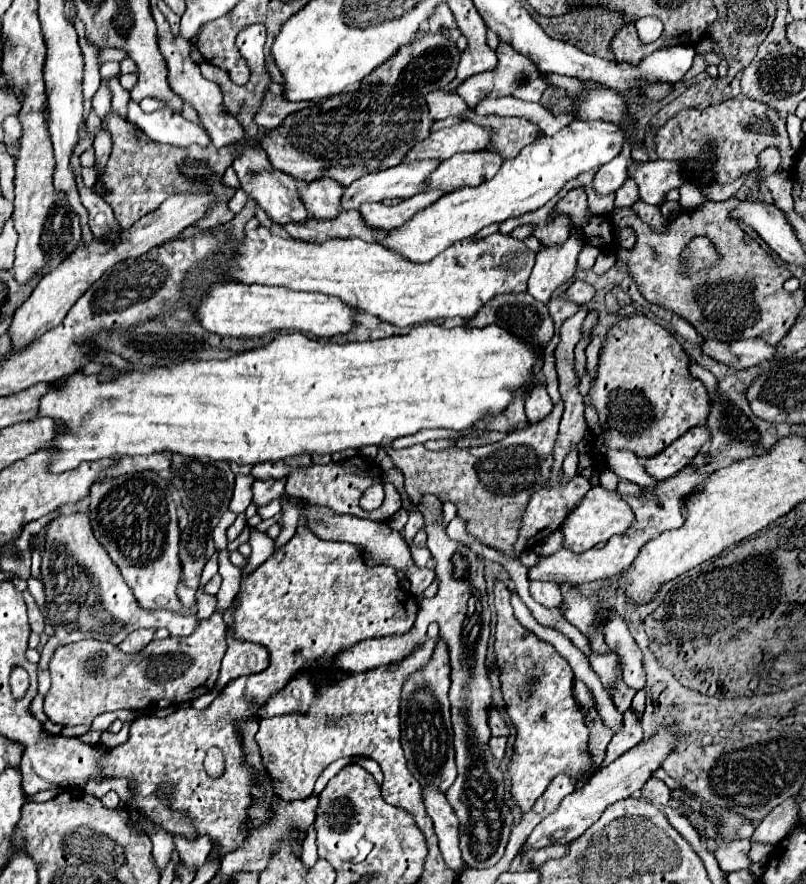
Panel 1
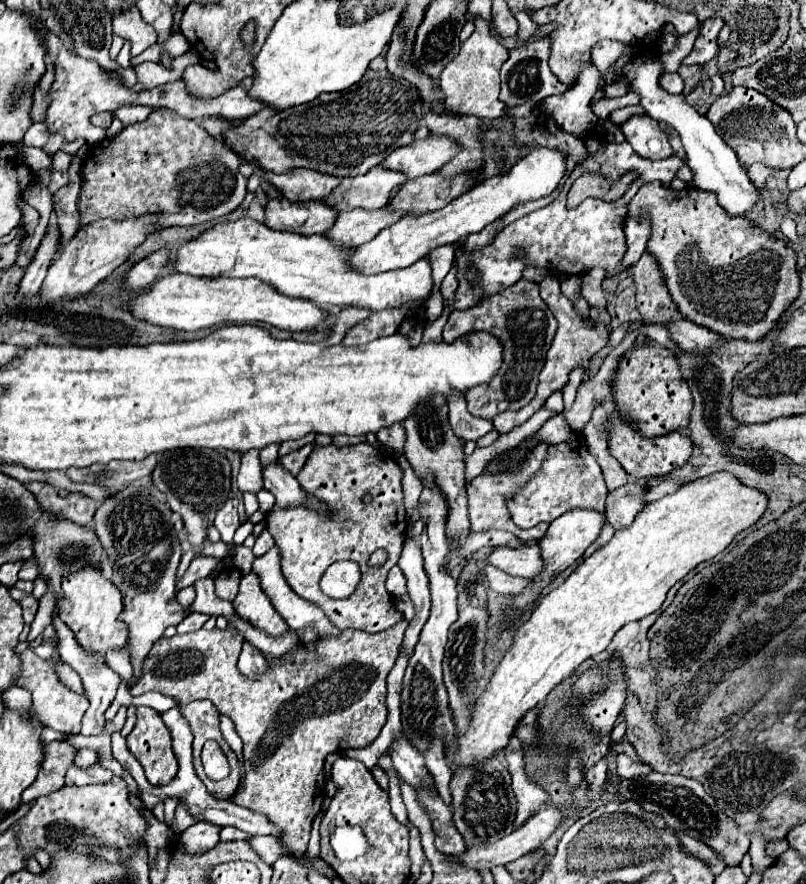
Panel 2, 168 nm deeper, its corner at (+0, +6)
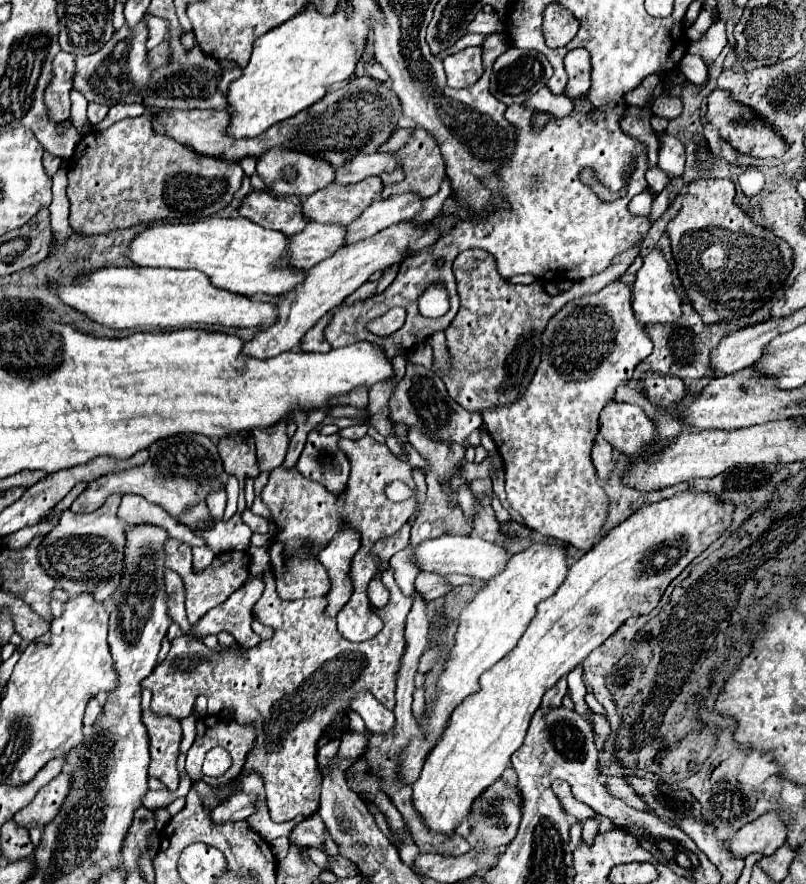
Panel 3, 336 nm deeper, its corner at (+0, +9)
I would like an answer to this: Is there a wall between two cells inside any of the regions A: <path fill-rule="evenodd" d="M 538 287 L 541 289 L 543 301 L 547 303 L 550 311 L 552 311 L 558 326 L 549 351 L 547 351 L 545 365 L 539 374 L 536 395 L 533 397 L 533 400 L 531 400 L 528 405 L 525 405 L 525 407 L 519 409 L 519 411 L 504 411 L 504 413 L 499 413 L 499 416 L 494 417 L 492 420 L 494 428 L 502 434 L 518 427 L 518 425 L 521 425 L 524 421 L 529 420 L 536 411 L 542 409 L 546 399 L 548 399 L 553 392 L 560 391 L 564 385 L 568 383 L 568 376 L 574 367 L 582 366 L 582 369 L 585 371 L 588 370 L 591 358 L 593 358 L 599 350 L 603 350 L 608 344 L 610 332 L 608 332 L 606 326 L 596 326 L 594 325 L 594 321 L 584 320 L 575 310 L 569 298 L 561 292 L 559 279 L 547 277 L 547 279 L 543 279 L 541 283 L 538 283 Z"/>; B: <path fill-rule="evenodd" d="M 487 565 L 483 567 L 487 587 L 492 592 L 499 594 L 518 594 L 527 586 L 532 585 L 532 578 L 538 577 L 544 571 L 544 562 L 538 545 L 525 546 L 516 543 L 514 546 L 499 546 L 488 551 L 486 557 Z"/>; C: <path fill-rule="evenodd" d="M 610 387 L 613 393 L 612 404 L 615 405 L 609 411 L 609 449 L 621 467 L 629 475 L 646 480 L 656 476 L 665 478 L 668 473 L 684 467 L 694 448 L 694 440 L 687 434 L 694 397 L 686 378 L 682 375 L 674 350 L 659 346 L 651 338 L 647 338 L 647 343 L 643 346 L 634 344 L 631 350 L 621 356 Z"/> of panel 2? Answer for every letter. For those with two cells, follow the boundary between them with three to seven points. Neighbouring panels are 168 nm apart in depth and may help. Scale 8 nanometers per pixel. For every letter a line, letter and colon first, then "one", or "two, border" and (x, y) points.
A: one
B: two, border (488, 564), (493, 564), (511, 575), (531, 578)
C: two, border (613, 408), (630, 426), (642, 436), (648, 438), (660, 436), (678, 429), (686, 431)

